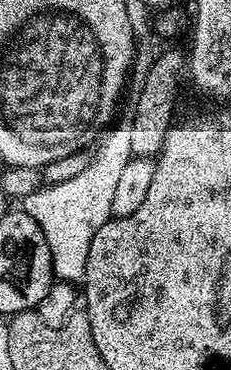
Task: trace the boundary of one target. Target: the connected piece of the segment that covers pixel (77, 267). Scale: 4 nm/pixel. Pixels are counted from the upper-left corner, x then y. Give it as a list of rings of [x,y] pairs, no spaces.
[[[119,124],[103,140],[103,145],[91,156],[91,164],[69,178],[69,182],[57,182],[39,187],[35,193],[21,200],[22,211],[28,212],[41,226],[45,242],[49,242],[49,252],[55,271],[55,280],[78,285],[85,278],[85,266],[89,262],[89,246],[93,234],[101,230],[112,219],[113,193],[125,166],[133,157],[131,154],[131,125]]]

